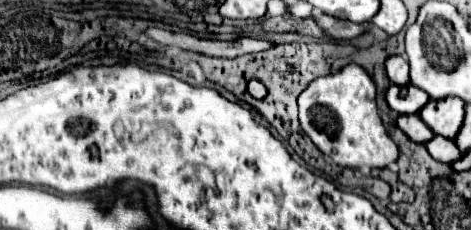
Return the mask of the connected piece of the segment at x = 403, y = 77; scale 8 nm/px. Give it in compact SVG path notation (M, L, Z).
M398 55L388 57L386 73L388 73L388 79L396 85L408 85L410 83L410 67L408 67L406 59L402 59Z

